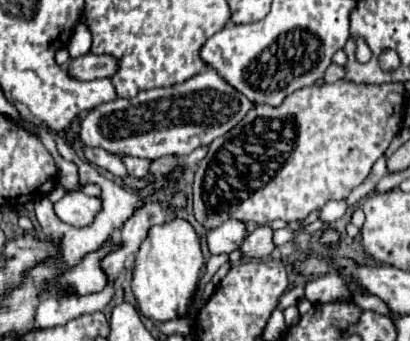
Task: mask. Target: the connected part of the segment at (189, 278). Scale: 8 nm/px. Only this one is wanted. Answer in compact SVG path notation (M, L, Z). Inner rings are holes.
M174 217L164 225L150 227L146 239L136 253L132 273L132 291L140 311L154 321L168 321L184 315L188 311L188 303L194 293L202 265L204 257L200 249L200 239L188 221Z

